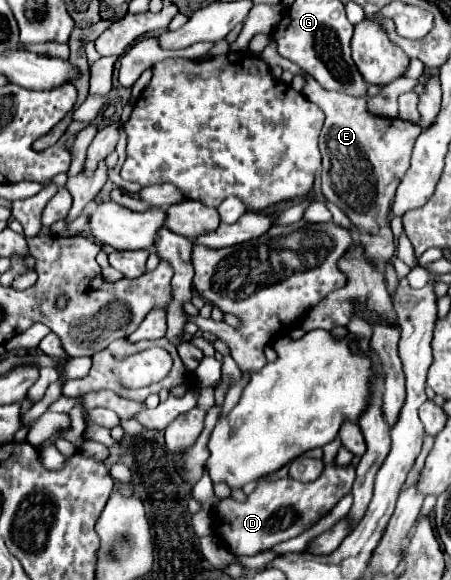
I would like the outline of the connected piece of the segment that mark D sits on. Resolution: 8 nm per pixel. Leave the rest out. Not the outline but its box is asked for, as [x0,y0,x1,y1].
[215,439,355,555]

